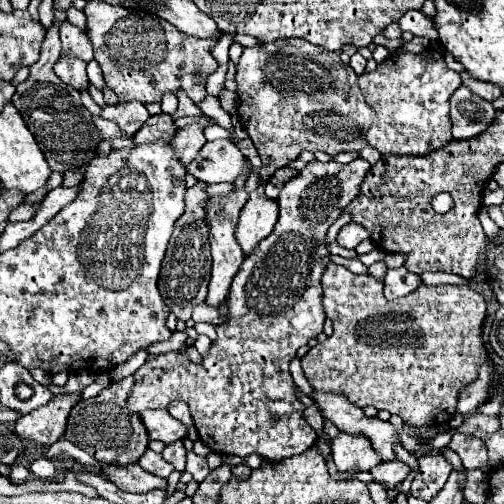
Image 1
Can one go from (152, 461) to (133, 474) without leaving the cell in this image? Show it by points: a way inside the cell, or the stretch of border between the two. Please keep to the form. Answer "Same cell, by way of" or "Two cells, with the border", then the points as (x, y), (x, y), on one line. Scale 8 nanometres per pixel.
Two cells, with the border (137, 463), (139, 464), (139, 466), (141, 466), (141, 468), (143, 468), (143, 470), (145, 470), (145, 472), (150, 472), (155, 476), (166, 478)

